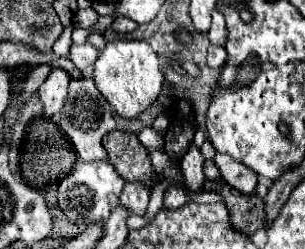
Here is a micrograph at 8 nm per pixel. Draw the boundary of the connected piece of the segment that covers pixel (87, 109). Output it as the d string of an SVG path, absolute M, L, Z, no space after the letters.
M83 76L81 80L75 80L75 78L71 80L69 100L61 110L59 128L71 138L81 160L93 162L93 160L105 160L107 158L107 152L105 152L101 140L105 134L115 130L115 120L113 120L113 112L111 112L107 100L101 96L101 92L97 90L91 76Z

